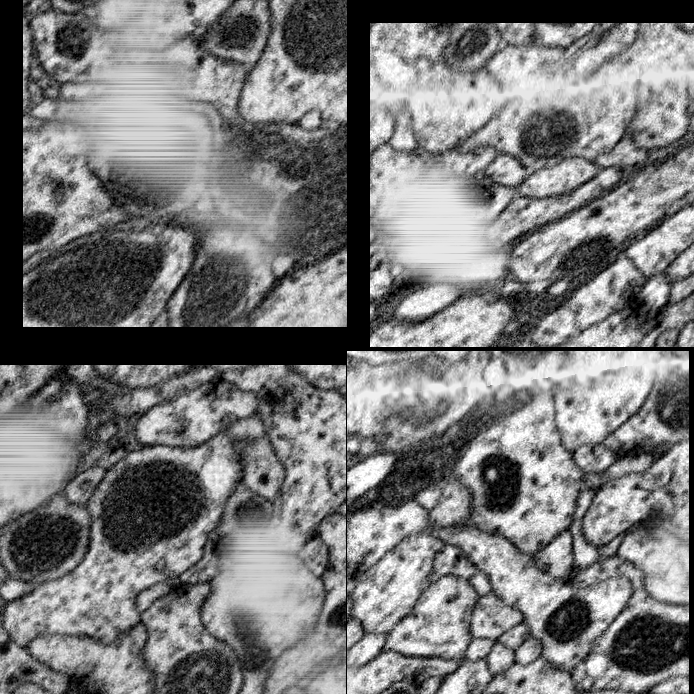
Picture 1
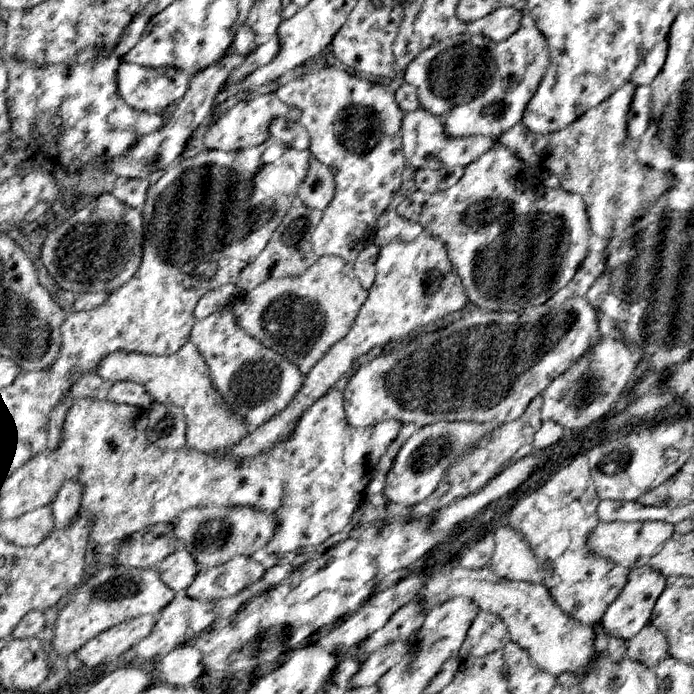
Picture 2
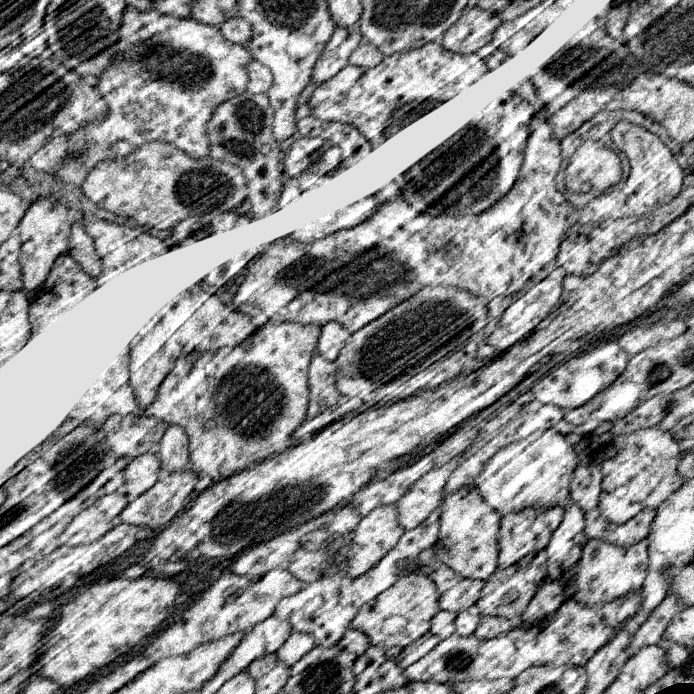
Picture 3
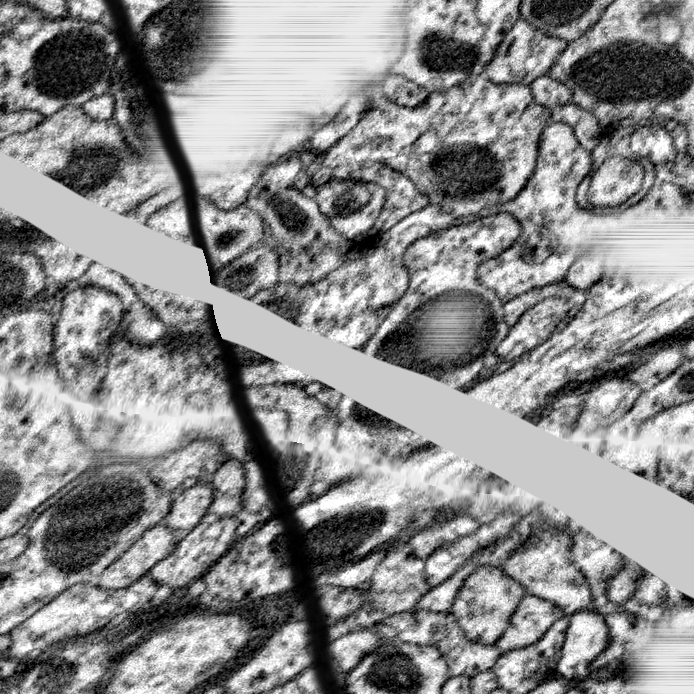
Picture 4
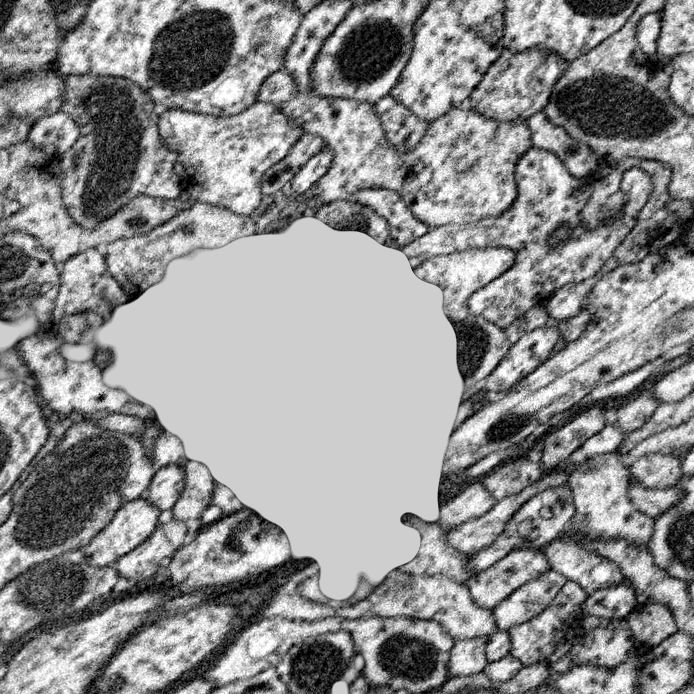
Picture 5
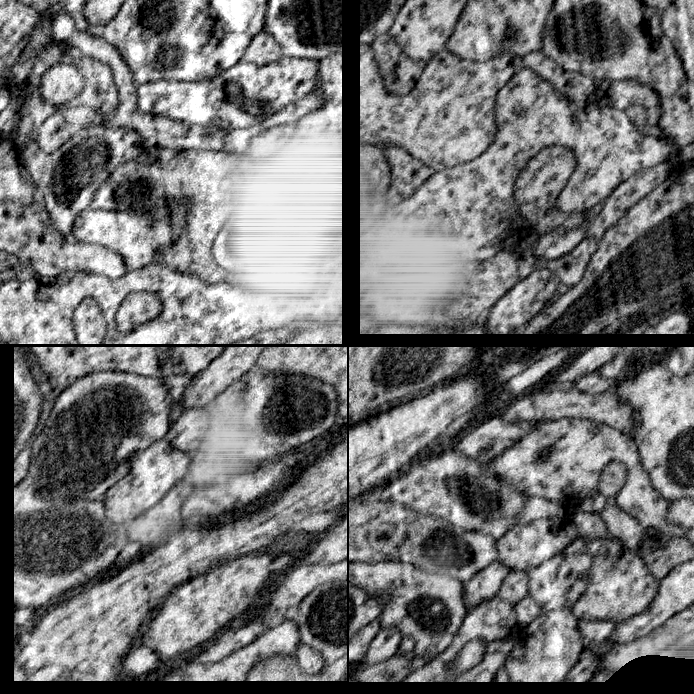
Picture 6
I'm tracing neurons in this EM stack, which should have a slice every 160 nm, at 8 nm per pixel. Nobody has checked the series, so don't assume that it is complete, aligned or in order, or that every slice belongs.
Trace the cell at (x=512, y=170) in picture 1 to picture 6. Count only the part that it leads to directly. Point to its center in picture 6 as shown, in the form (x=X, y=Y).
(x=192, y=428)

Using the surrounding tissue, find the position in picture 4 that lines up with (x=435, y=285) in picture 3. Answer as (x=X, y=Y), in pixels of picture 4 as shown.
(x=438, y=291)

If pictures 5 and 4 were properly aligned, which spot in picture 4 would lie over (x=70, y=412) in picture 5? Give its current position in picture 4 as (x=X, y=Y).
(x=97, y=440)

